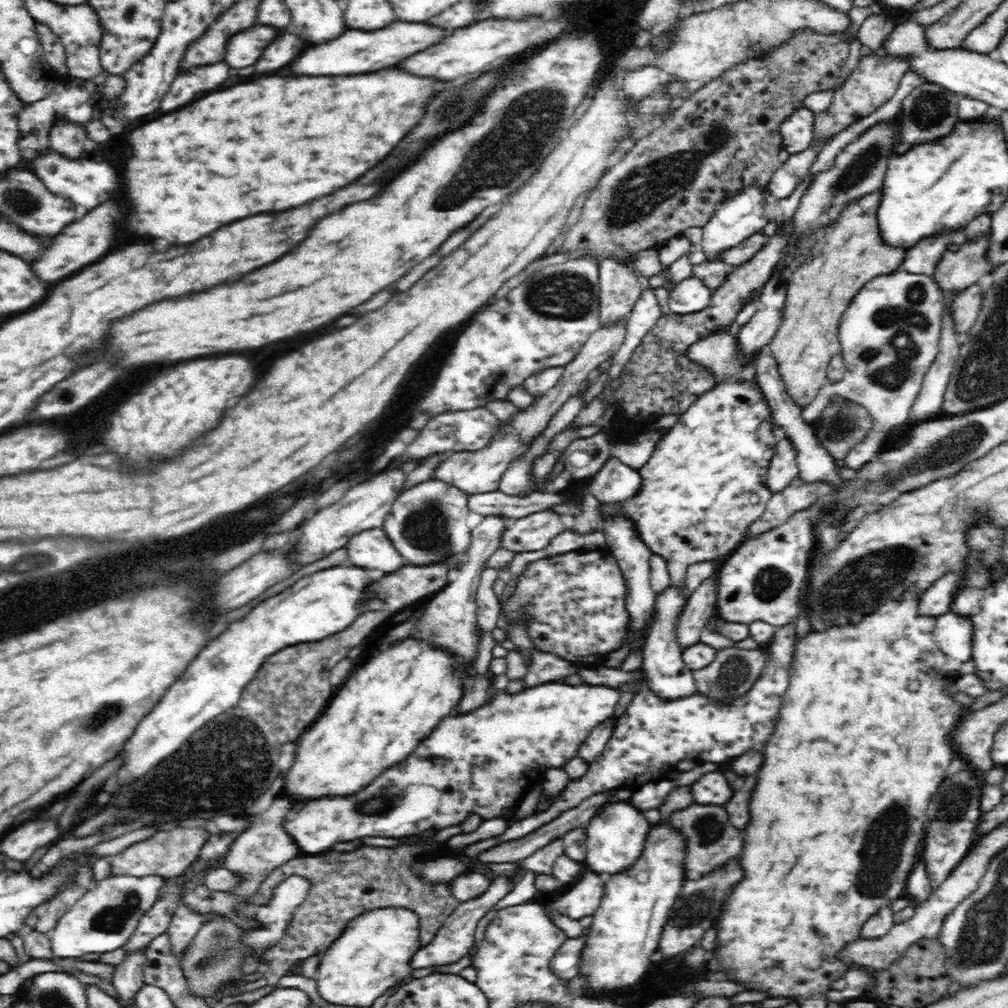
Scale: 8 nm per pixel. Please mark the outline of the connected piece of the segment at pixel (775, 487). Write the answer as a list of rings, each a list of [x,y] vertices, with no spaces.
[[[786,436],[779,437],[776,452],[768,470],[768,482],[766,482],[772,494],[781,491],[798,475],[796,456],[794,443]]]

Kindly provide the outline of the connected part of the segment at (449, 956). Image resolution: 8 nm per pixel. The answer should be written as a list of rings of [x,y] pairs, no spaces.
[[[497,875],[494,881],[490,883],[486,892],[458,905],[456,910],[446,918],[444,925],[438,930],[438,933],[433,936],[432,942],[418,949],[412,955],[409,962],[410,968],[418,970],[418,968],[444,966],[444,964],[449,965],[453,962],[458,962],[462,956],[469,952],[469,949],[473,945],[477,922],[494,904],[502,900],[513,888],[514,884],[511,882],[511,877]]]

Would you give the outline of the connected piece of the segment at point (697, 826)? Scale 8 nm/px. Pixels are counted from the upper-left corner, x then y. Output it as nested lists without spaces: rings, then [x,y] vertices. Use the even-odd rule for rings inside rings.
[[[695,803],[688,808],[674,811],[668,817],[669,824],[674,830],[683,834],[685,840],[685,858],[683,862],[685,880],[698,878],[720,864],[726,864],[730,858],[742,854],[742,836],[730,822],[726,822],[726,812],[718,805],[699,805]]]

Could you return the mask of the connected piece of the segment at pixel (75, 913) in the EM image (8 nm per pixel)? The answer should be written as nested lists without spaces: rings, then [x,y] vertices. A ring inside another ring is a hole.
[[[110,874],[93,884],[82,898],[58,919],[57,926],[48,932],[54,958],[78,958],[83,954],[100,954],[124,946],[136,931],[142,915],[154,904],[161,886],[170,880],[171,878],[158,876],[138,878]]]

